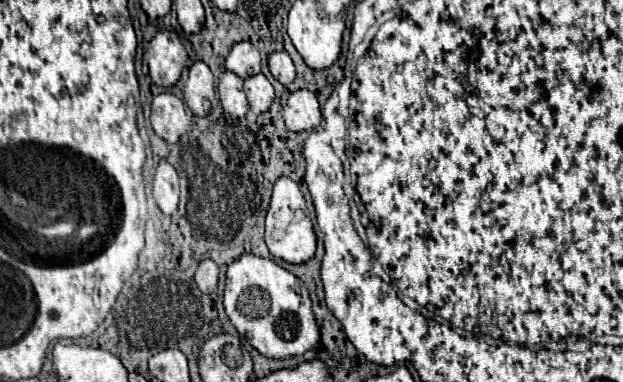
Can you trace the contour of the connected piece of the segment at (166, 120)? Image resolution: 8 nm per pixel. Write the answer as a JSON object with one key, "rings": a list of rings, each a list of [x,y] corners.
{"rings":[[[162,92],[152,100],[150,122],[156,136],[166,140],[168,144],[174,144],[180,140],[180,136],[188,132],[190,126],[186,104],[178,96],[170,92]]]}

